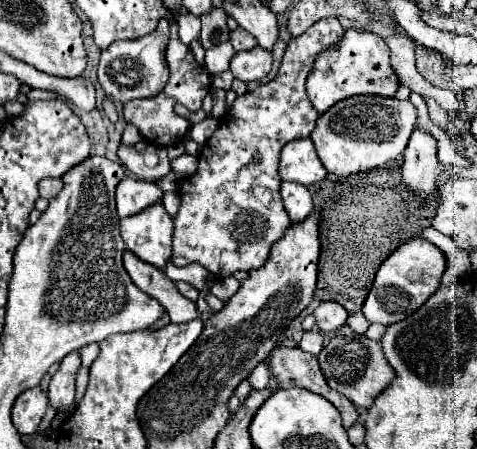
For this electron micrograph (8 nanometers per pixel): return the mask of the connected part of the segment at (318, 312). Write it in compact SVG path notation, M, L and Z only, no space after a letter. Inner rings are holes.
M323 301L315 311L313 311L315 319L317 319L317 327L323 331L323 333L331 333L331 331L337 331L341 329L345 323L347 323L347 309L339 303L329 303L329 301Z

